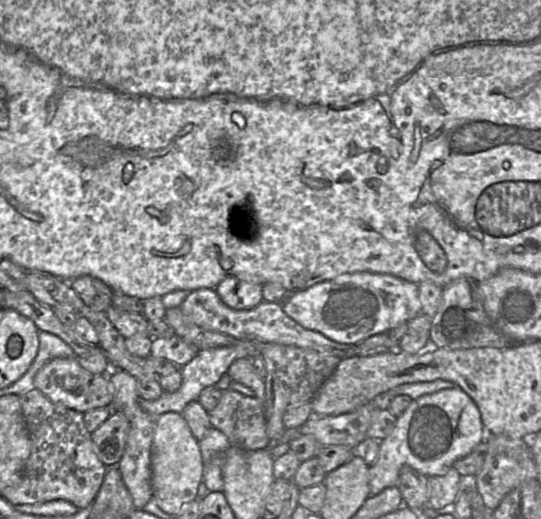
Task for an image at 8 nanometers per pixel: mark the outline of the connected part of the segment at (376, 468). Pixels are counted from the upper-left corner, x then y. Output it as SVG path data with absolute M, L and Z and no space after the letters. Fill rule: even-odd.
M460 387L442 389L413 400L397 417L392 432L380 442L378 457L369 465L370 494L376 495L388 487L397 486L399 472L403 466L410 466L427 477L444 475L456 460L468 455L485 436L479 408Z

